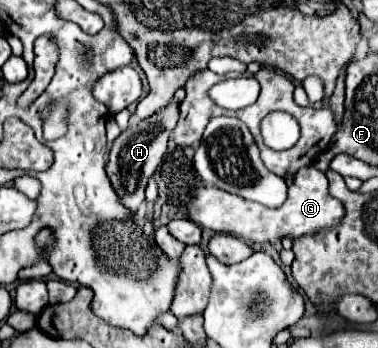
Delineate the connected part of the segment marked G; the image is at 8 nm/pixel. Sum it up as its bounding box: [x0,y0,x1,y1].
[188,166,344,244]

